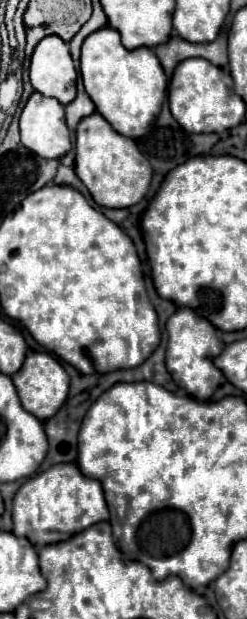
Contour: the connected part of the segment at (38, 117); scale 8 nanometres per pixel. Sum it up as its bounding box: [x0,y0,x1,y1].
[20,92,72,158]

